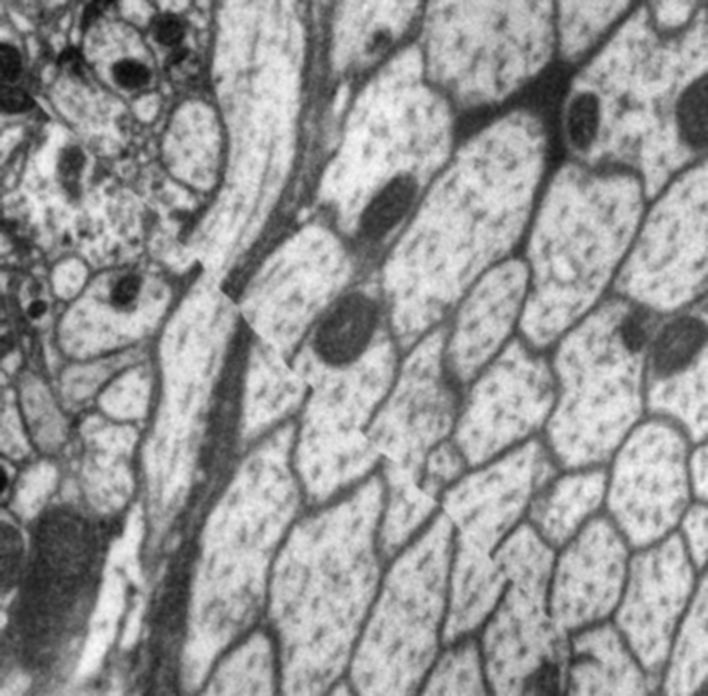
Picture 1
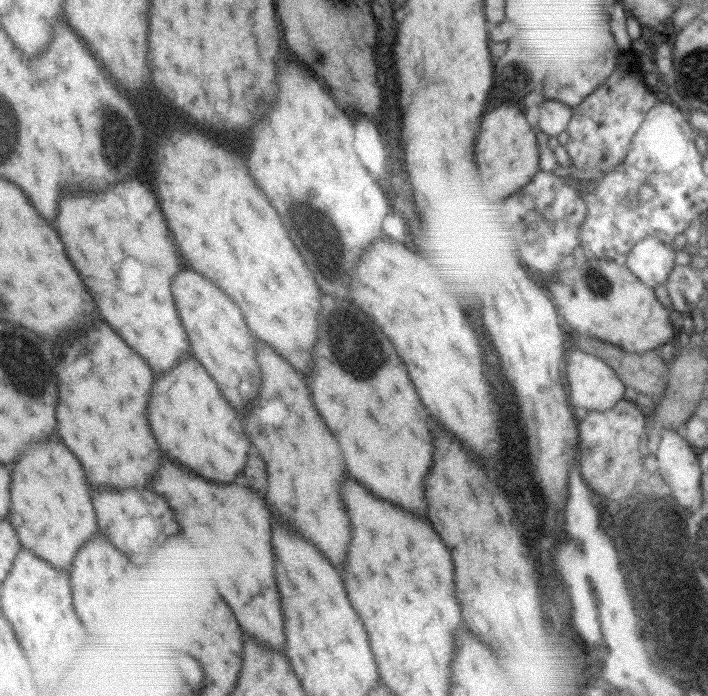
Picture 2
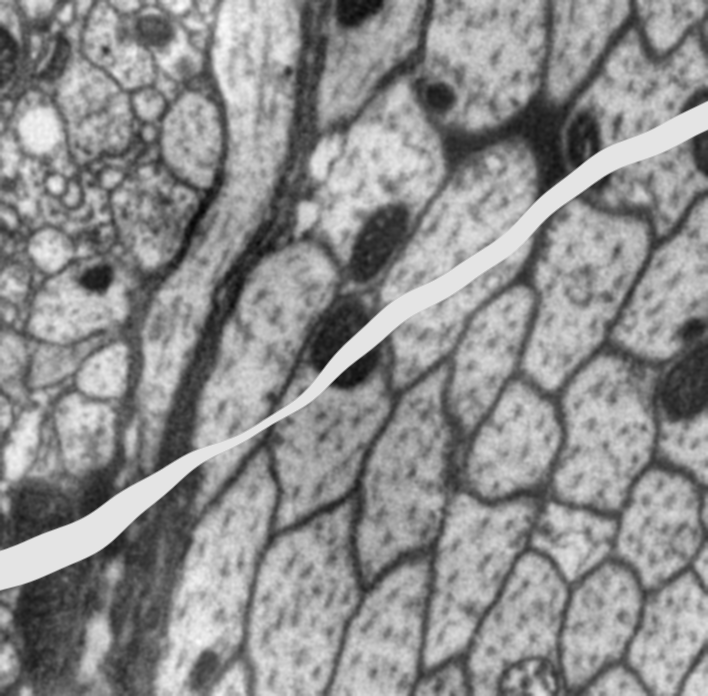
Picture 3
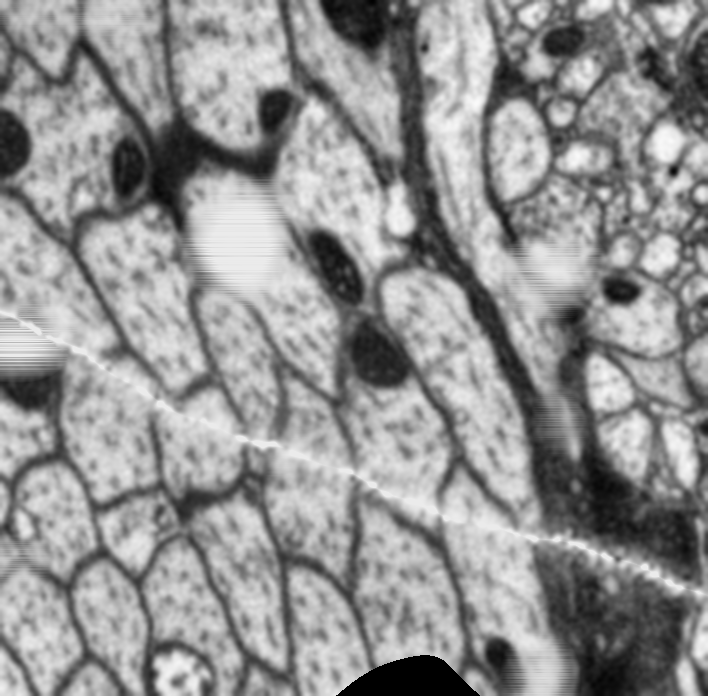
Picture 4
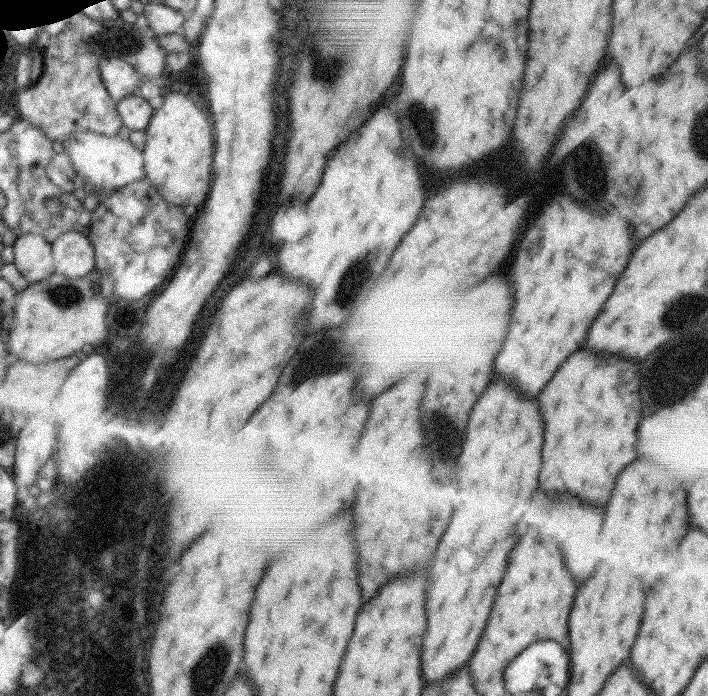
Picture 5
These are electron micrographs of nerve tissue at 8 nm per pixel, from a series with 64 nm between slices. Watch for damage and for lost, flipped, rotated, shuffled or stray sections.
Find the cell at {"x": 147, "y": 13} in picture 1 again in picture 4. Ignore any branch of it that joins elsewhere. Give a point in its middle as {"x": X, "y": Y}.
{"x": 600, "y": 2}

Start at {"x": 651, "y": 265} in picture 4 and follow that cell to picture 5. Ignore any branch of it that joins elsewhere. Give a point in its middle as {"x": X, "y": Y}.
{"x": 32, "y": 258}

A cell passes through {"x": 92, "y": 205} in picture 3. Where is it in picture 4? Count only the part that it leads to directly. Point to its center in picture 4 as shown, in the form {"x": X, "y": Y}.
{"x": 678, "y": 157}

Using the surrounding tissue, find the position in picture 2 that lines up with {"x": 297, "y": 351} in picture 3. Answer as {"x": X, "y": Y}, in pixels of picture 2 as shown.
{"x": 405, "y": 358}

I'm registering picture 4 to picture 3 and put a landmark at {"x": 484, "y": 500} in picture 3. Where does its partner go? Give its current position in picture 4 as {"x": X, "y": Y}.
{"x": 223, "y": 486}

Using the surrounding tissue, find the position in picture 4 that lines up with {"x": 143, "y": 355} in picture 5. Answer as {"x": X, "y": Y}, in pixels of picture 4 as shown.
{"x": 553, "y": 351}

